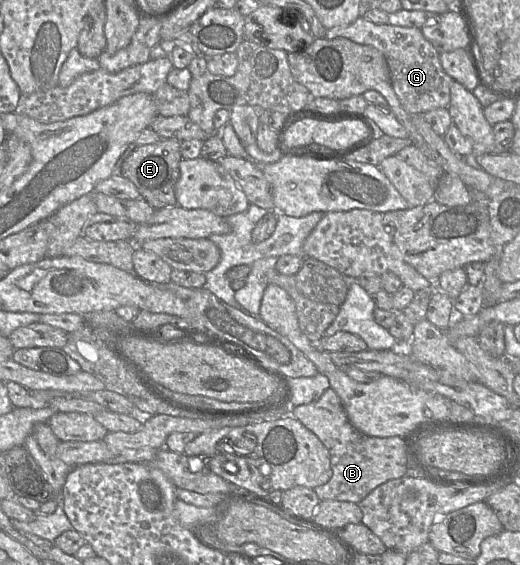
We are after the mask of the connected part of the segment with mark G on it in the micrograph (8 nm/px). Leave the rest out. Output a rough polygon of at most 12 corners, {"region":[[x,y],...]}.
{"region":[[360,16],[327,29],[384,55],[408,113],[447,108],[453,79],[421,29]]}

